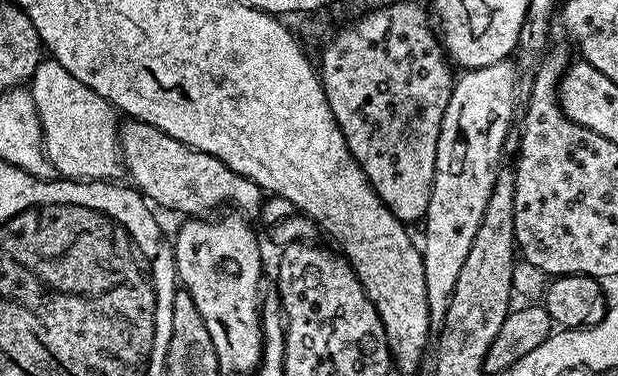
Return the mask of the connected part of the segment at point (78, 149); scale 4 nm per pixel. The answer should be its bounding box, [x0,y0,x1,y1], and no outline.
[27,57,123,180]

